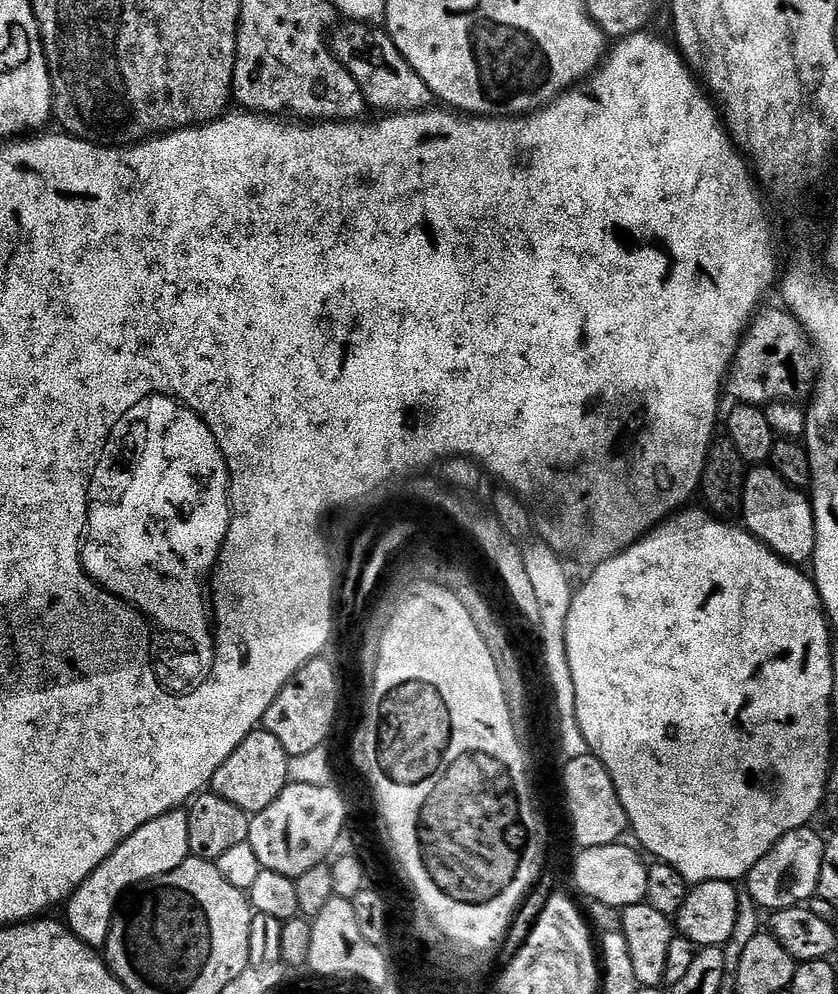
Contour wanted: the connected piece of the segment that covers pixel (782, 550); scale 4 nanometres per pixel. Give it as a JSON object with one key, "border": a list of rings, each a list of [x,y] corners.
{"border":[[[771,466],[753,467],[745,475],[742,524],[771,552],[777,552],[788,563],[804,566],[811,561],[816,545],[811,499],[801,489],[783,480]]]}

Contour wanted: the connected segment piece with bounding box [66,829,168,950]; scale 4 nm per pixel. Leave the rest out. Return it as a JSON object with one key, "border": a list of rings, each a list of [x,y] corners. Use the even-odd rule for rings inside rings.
{"border":[[[134,830],[134,834],[123,840],[68,897],[68,929],[89,948],[103,949],[112,930],[112,918],[118,911],[118,901],[137,884],[153,880],[155,877],[152,872],[160,873],[160,864],[168,864],[168,832]]]}

